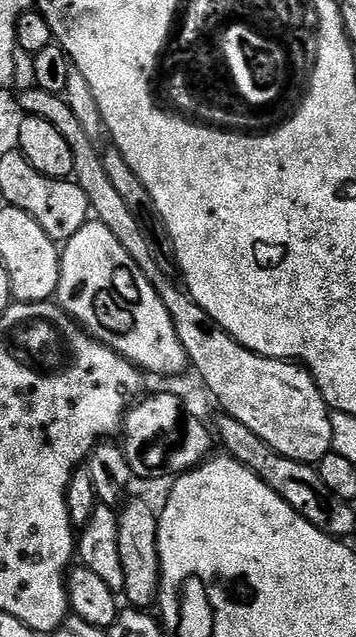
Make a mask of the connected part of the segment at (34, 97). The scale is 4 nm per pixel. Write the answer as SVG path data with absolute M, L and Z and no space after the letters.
M31 86L16 102L27 116L35 115L52 125L60 132L60 137L68 141L68 149L72 149L72 179L84 189L84 197L88 197L90 210L97 222L108 225L108 230L124 245L128 257L148 277L148 281L156 289L160 301L164 301L164 309L168 309L168 317L172 317L172 325L176 325L176 333L180 337L180 345L184 345L186 357L191 368L198 370L202 383L214 394L221 410L231 415L240 425L244 425L256 437L260 437L272 449L276 449L284 457L295 459L301 463L317 464L325 455L331 454L332 425L326 419L326 411L322 411L322 399L318 399L318 391L310 387L310 379L302 375L302 371L294 371L292 367L282 367L281 363L262 363L262 359L254 359L254 355L246 355L246 351L238 351L234 347L233 338L226 339L228 333L217 327L196 305L196 301L171 276L159 269L152 249L144 237L144 229L132 217L127 203L120 198L120 193L108 181L108 173L104 169L104 161L99 146L88 139L79 119L69 109L62 95L53 95L44 89Z

